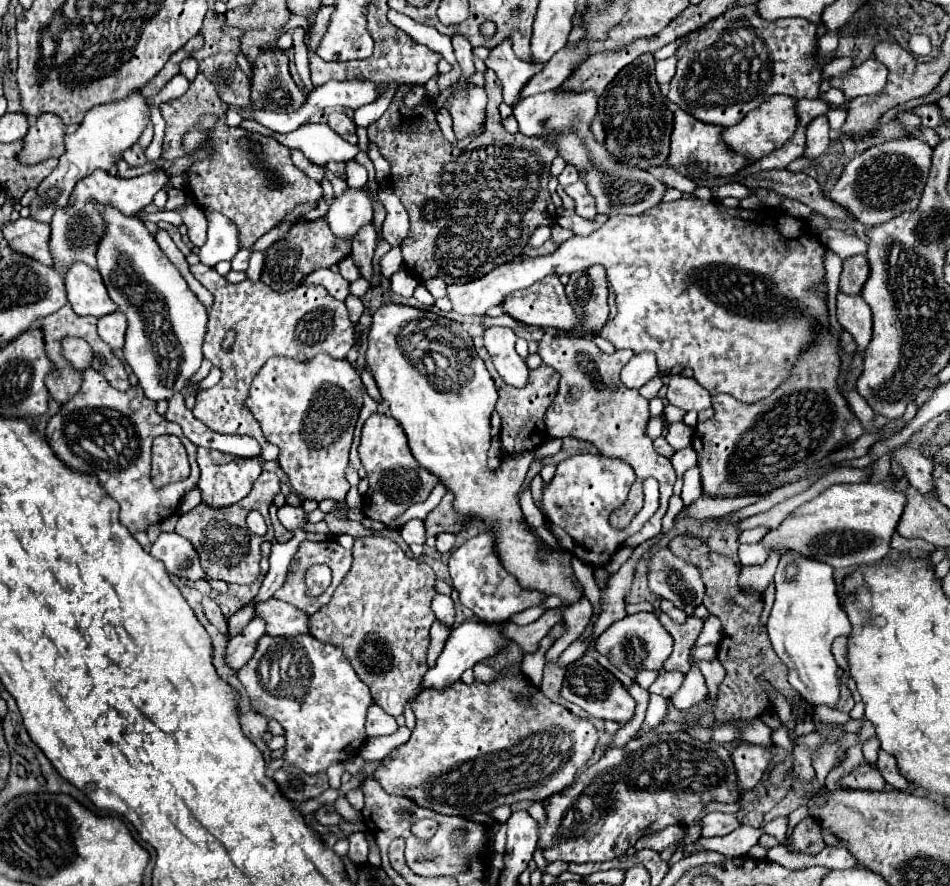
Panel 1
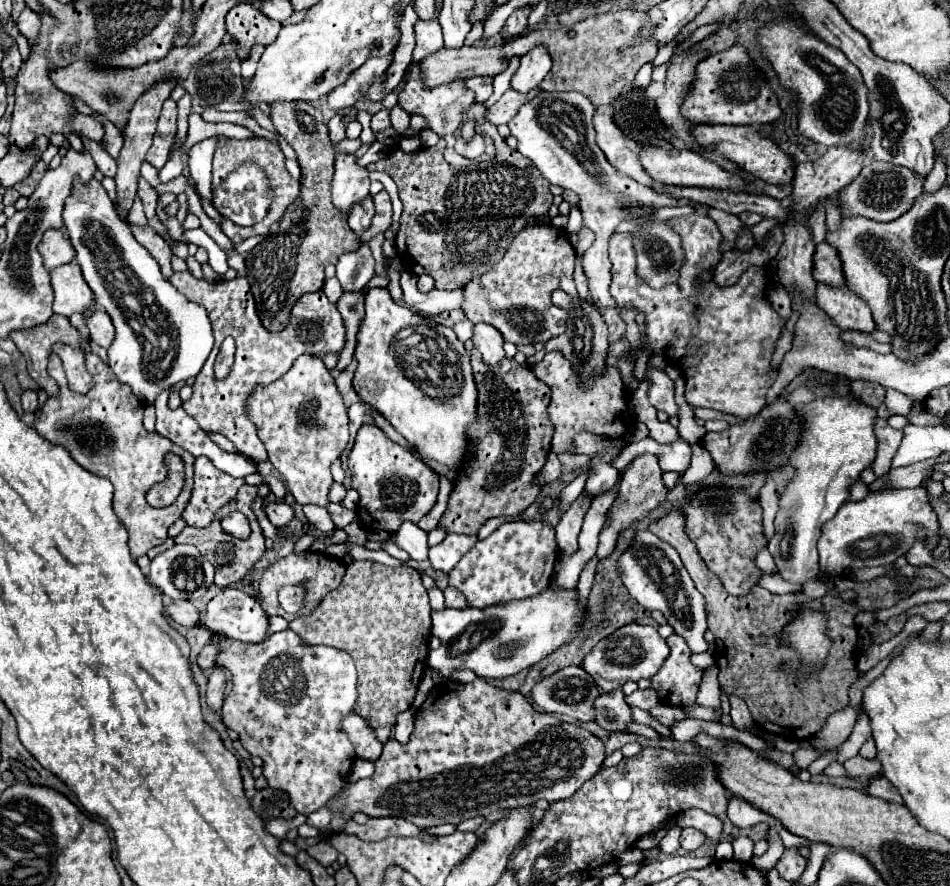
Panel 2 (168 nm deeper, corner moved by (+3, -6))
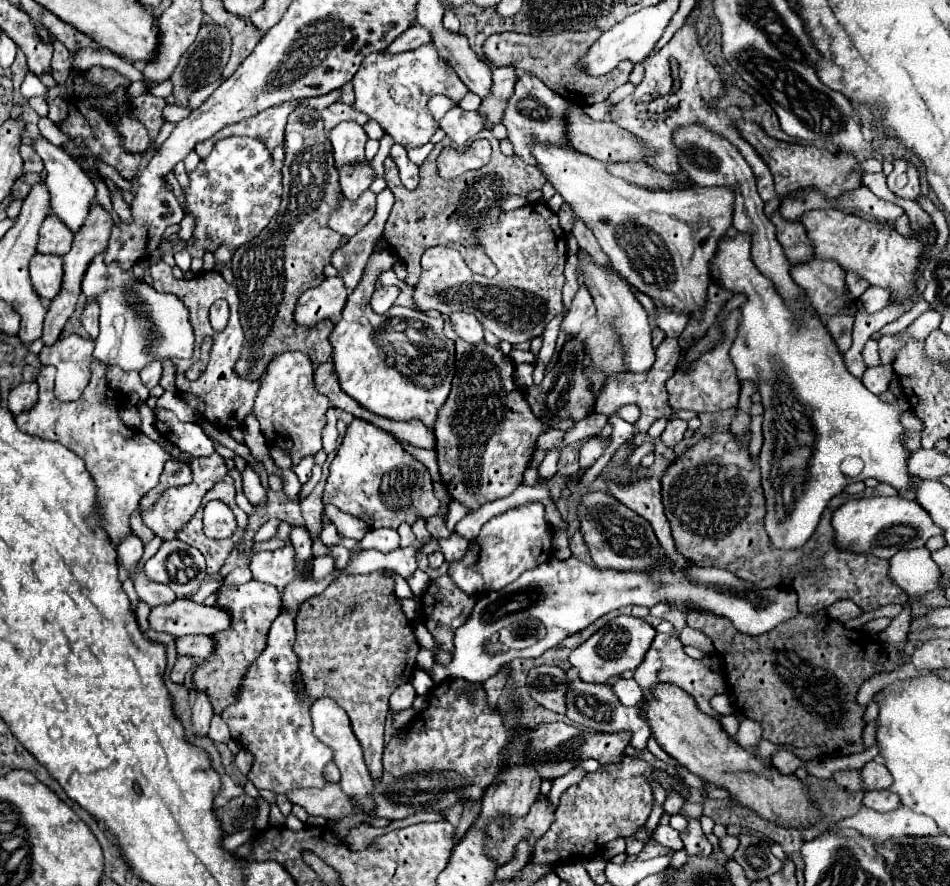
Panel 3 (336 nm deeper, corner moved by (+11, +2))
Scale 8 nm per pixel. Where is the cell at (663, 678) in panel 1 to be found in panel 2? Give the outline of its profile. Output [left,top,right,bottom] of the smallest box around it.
[626,688,660,710]

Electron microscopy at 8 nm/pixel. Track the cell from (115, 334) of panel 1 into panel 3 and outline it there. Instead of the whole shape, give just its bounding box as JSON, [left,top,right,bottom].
[82,302,100,340]

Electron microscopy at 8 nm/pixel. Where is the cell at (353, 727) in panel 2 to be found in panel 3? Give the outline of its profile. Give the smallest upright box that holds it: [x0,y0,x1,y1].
[312,698,372,812]

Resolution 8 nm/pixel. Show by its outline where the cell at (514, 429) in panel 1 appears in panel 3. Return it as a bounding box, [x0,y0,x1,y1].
[434,338,544,514]

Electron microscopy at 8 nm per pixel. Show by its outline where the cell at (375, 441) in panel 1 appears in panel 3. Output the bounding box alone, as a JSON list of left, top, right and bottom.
[324,418,448,528]

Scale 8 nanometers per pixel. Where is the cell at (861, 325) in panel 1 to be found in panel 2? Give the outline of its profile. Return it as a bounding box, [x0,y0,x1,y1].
[816,284,876,332]

